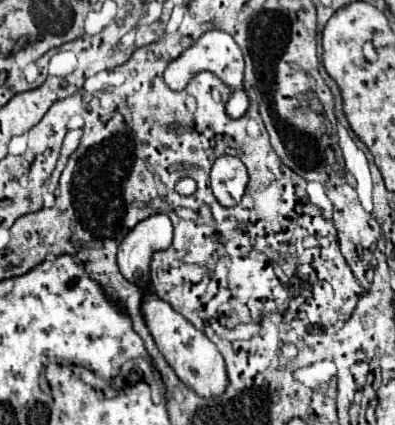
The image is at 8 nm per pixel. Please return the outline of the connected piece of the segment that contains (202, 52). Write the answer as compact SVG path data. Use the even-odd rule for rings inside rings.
M213 29L213 31L207 31L203 37L199 37L197 43L193 47L189 47L179 59L169 63L169 67L165 71L165 83L167 83L169 89L181 91L189 83L191 75L195 75L199 71L211 71L231 89L231 97L229 97L229 103L225 105L225 113L229 113L231 119L239 119L247 113L247 109L251 105L251 101L247 97L247 91L243 87L243 69L245 69L243 53L241 53L239 45L233 41L233 37L225 31Z

